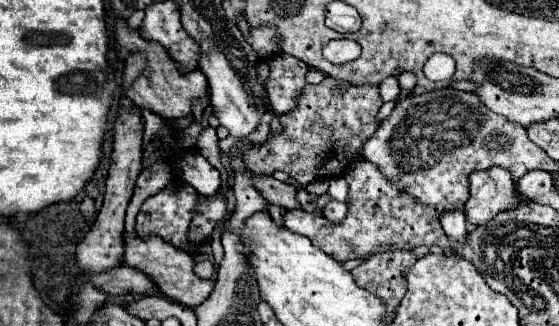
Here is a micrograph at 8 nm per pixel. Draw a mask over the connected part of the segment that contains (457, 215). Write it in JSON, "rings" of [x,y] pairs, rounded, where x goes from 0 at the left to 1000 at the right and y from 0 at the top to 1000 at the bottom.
{"rings":[[[801,647],[798,660],[791,660],[787,672],[794,715],[801,721],[801,733],[809,733],[812,745],[830,745],[837,727],[837,702],[834,702],[834,672],[826,647]]]}

